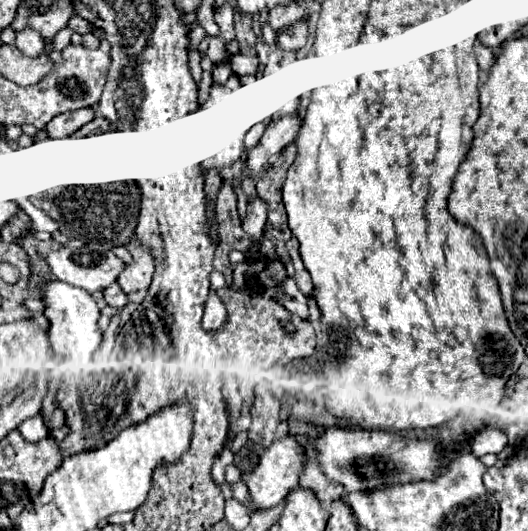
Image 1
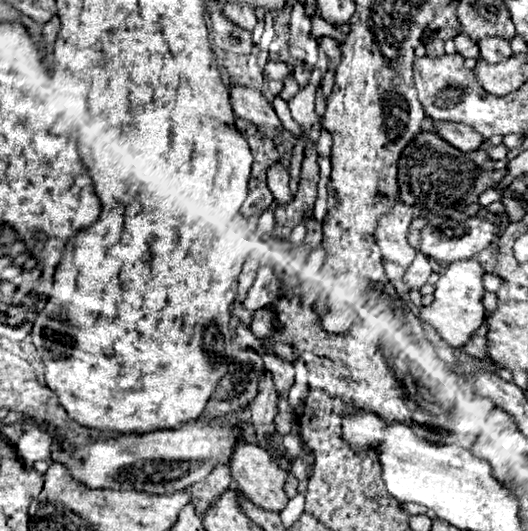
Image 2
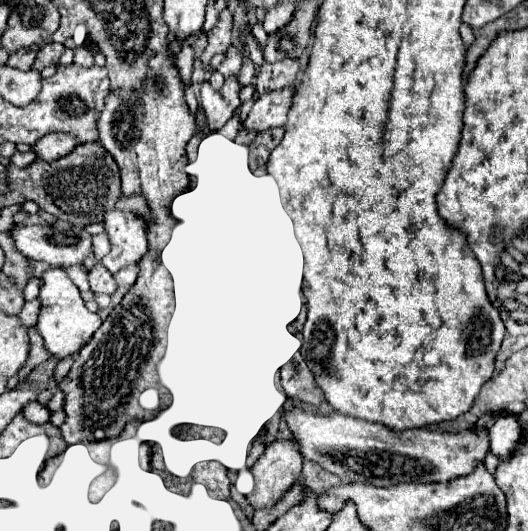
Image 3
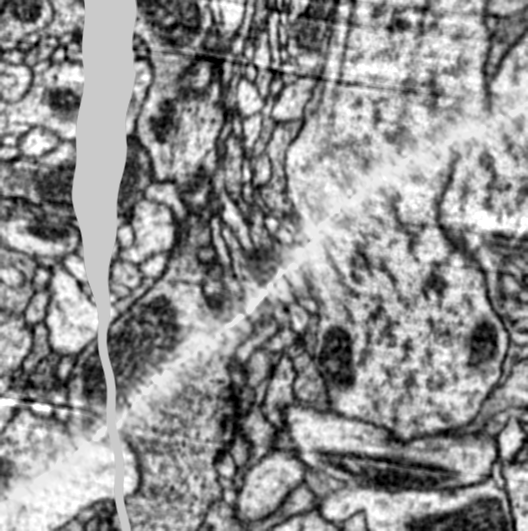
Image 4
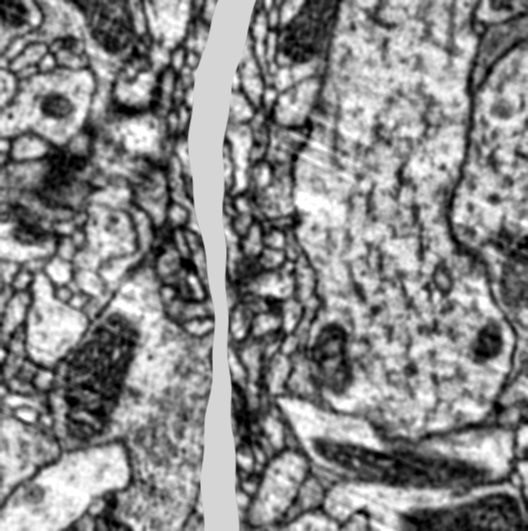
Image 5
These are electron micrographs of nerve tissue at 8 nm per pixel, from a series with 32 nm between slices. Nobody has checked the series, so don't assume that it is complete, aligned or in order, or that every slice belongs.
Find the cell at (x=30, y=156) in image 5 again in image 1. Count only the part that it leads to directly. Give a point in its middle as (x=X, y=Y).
(x=65, y=124)

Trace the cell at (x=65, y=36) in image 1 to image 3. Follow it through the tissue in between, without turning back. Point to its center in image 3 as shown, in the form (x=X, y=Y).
(x=49, y=54)

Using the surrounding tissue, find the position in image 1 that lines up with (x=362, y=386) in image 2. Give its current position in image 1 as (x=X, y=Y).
(x=167, y=386)

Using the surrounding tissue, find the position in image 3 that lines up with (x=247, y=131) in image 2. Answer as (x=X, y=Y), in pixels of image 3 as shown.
(x=271, y=138)

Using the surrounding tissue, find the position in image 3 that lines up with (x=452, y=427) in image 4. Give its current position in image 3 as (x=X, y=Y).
(x=446, y=421)

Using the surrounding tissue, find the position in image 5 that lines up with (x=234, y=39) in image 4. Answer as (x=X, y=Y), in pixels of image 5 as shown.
(x=174, y=46)

